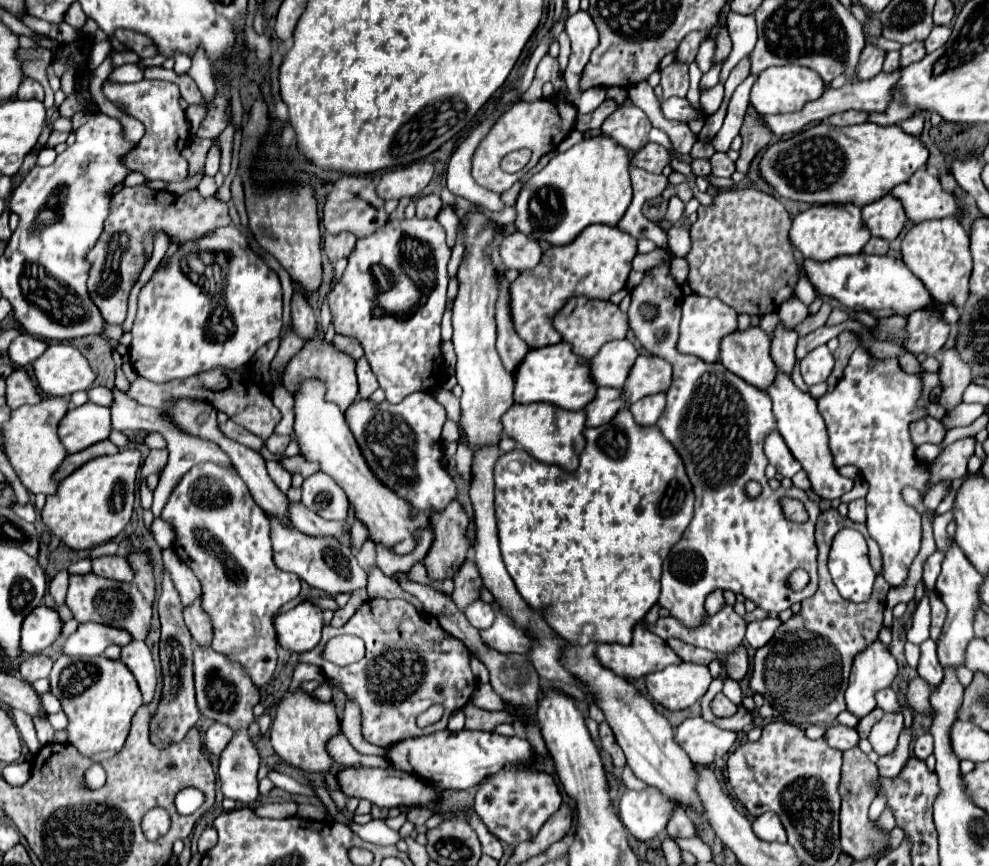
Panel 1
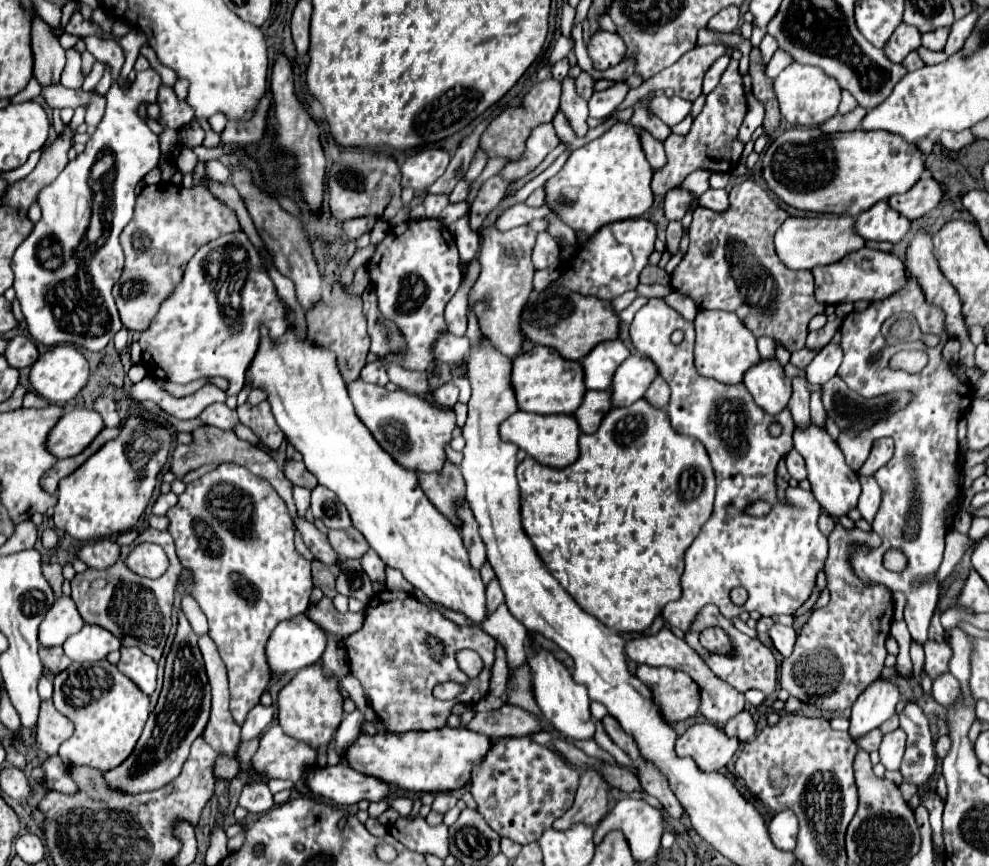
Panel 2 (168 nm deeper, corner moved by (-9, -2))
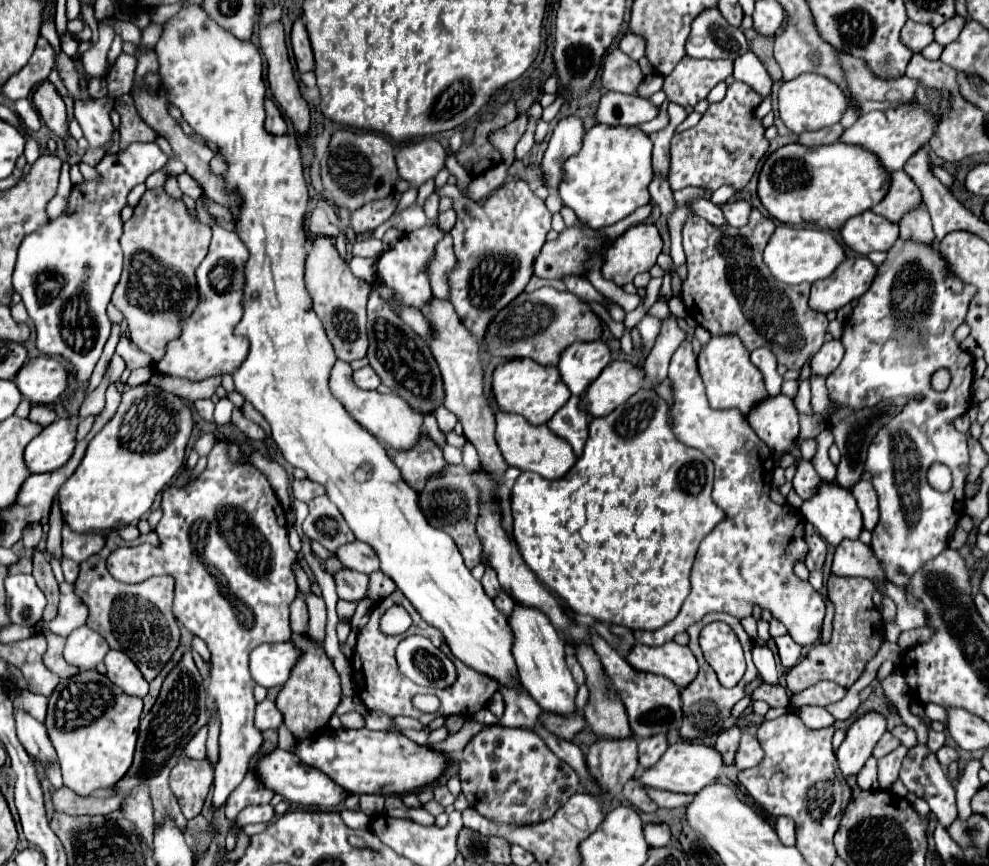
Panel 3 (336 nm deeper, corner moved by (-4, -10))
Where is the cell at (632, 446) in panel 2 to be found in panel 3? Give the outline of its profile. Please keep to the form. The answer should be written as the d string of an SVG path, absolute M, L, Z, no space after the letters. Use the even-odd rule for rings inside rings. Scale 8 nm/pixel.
M642 388L638 390L624 406L618 406L612 414L604 418L592 418L588 430L590 436L586 440L586 450L578 458L578 462L572 466L572 470L560 478L560 480L542 480L534 472L522 472L518 480L512 486L512 496L510 496L510 506L512 506L512 518L514 518L514 530L512 536L526 560L526 564L536 570L536 576L540 582L556 594L574 614L588 616L592 620L604 622L604 624L614 624L614 626L624 626L630 630L656 630L670 620L676 618L680 612L686 596L690 594L690 568L696 556L696 550L704 536L724 520L724 512L712 502L712 480L714 480L714 466L712 460L708 460L700 450L684 446L678 442L668 426L668 404L664 398L660 398L654 390Z

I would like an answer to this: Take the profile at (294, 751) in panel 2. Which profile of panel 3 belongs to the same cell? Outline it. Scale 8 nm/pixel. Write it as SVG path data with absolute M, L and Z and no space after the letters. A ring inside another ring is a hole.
M254 760L244 776L244 780L240 782L240 786L228 796L226 802L226 816L228 820L234 822L234 818L238 816L238 812L250 804L268 804L274 796L272 790L268 790L264 786L264 782L258 776L258 770L254 770L254 766L258 764L258 760Z

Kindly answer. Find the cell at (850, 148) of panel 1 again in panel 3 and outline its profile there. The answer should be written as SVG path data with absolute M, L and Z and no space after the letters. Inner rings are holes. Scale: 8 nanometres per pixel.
M796 142L768 154L758 176L758 196L770 216L784 224L814 224L824 230L840 230L848 218L880 202L888 194L890 182L892 174L884 174L876 156L860 150L860 146L834 142L808 148Z

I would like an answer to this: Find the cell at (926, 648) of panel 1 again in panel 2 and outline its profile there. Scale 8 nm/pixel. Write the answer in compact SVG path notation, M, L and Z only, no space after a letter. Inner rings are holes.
M943 674L941 678L937 678L933 682L933 698L941 704L941 706L953 706L957 700L963 698L959 680L951 674Z

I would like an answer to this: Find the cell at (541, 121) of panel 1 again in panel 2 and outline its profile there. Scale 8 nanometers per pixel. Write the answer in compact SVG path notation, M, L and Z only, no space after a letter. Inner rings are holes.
M551 122L533 128L531 136L527 138L527 146L525 146L523 156L517 162L509 162L499 174L507 180L517 180L517 178L527 176L545 160L545 156L553 148L557 148L557 144L559 144L559 138L557 138Z

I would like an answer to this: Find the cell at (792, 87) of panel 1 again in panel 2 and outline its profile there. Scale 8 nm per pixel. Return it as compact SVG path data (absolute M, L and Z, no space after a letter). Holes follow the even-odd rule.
M793 64L787 66L777 78L775 78L775 94L779 98L781 114L789 124L797 126L819 126L831 116L837 114L837 106L841 102L841 86L835 78L827 76L821 68L815 66L801 66Z

